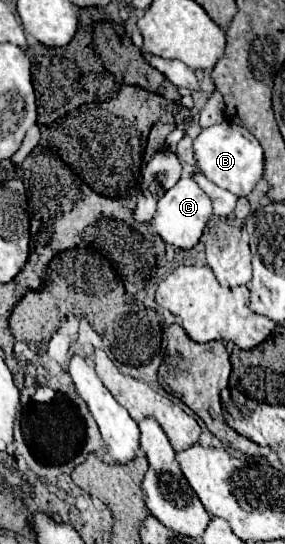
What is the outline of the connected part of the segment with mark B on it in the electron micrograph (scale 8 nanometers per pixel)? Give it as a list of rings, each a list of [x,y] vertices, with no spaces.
[[[221,122],[211,128],[205,128],[195,138],[193,148],[197,158],[197,168],[211,182],[233,192],[235,196],[249,196],[255,184],[263,176],[263,148],[245,126],[239,126],[233,122]]]

